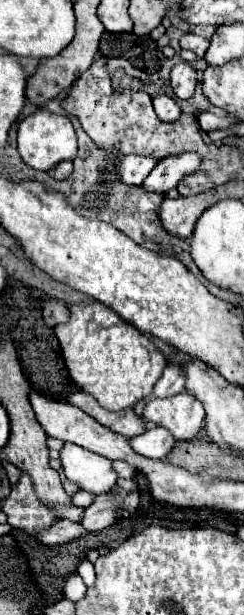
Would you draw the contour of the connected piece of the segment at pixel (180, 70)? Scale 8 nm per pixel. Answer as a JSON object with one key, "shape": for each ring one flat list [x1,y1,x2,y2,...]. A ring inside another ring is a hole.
{"shape":[[180,63,172,69,172,75,170,75,170,83,172,83,172,89,176,93,178,99,190,99,194,95,194,89,196,89,196,71,190,63]]}

